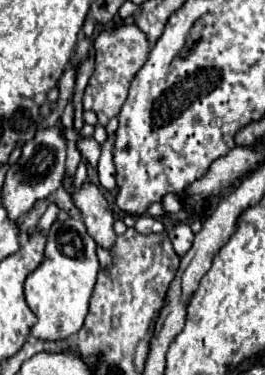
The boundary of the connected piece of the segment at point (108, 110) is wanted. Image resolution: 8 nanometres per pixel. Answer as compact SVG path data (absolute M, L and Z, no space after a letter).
M135 24L111 26L111 28L105 28L95 38L93 46L95 46L95 70L93 70L93 76L89 78L87 88L85 88L83 108L93 110L99 118L99 124L105 126L113 116L119 114L119 110L127 98L127 90L129 90L133 76L145 64L147 54L149 54L149 40Z

